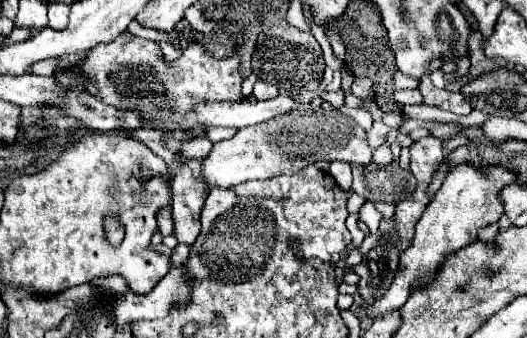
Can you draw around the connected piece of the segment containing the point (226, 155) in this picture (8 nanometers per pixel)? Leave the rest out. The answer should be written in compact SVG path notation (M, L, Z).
M290 110L280 118L240 128L232 138L216 142L210 154L202 160L202 178L210 188L230 188L248 180L296 174L316 160L344 160L358 166L370 164L372 150L368 148L366 132L358 124L350 124L350 120L340 112L316 112L314 124L312 118L308 118L304 124L304 110Z

